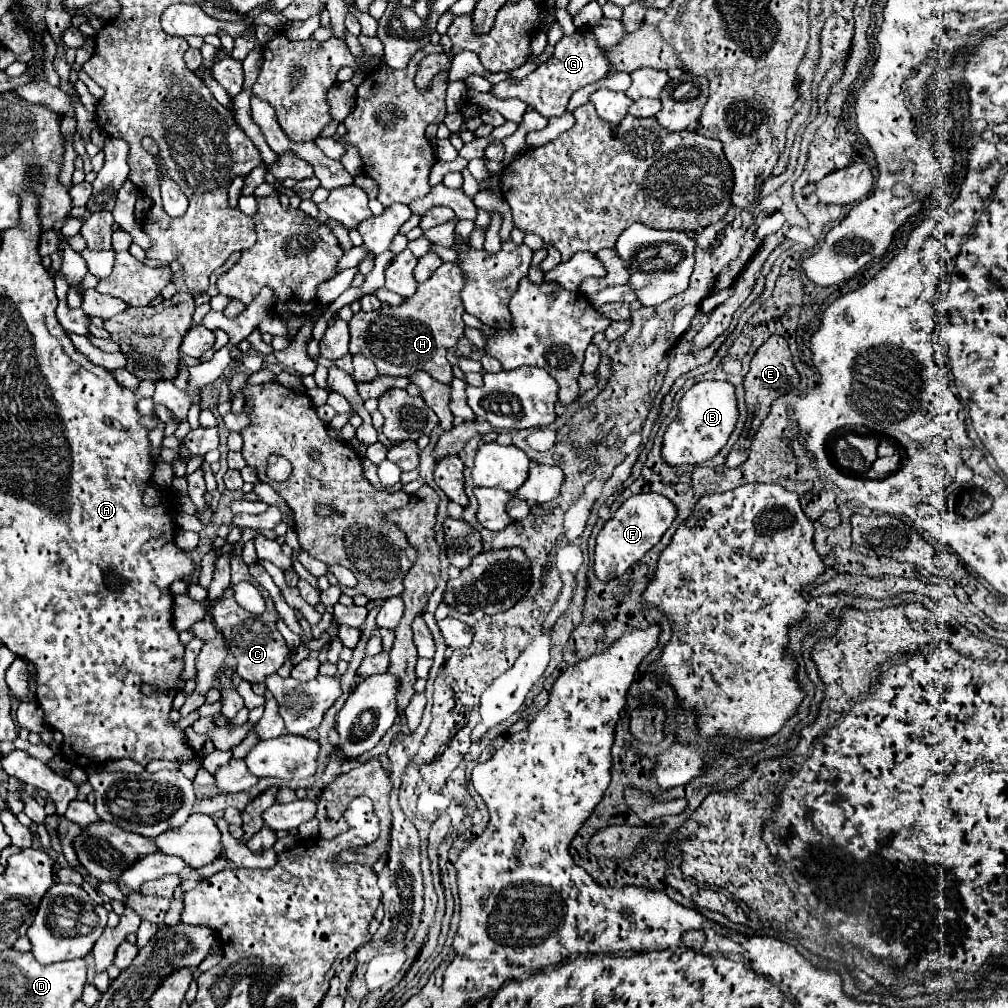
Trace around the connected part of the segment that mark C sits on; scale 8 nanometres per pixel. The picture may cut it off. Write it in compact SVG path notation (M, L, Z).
M227 588L223 592L223 596L219 596L217 600L213 600L209 604L209 614L211 614L211 620L213 624L217 626L217 630L221 630L231 654L235 656L237 660L237 666L235 666L235 674L247 682L263 682L265 676L277 672L285 658L289 656L289 646L285 644L283 636L279 634L277 630L277 612L275 612L275 606L273 606L273 600L269 598L267 590L261 588L261 594L267 602L267 610L263 612L263 616L253 616L249 612L245 612L233 598L233 590Z

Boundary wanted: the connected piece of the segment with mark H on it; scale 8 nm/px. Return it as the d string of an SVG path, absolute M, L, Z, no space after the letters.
M453 262L441 264L441 268L431 276L431 280L423 282L417 286L417 292L403 302L401 306L381 306L379 310L359 310L353 314L349 320L349 330L351 330L351 342L349 342L349 352L351 354L363 354L367 356L383 376L409 376L415 372L415 368L425 370L431 374L435 380L449 384L453 380L451 364L447 360L447 352L455 350L457 340L463 336L465 322L463 322L463 302L459 298L459 290L463 288L463 272L459 272L459 266Z

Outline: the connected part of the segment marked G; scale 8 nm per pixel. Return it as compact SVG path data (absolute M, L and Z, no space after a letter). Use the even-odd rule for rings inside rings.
M587 28L587 30L577 30L573 36L563 36L555 46L553 56L547 62L543 62L541 66L537 66L523 80L513 82L513 78L507 78L507 80L495 84L489 92L499 100L519 98L521 102L525 102L527 106L531 106L545 118L553 118L553 116L561 116L565 112L565 106L575 90L605 78L609 72L611 72L611 68L607 68L607 58L603 56L603 50L595 44L593 32Z

